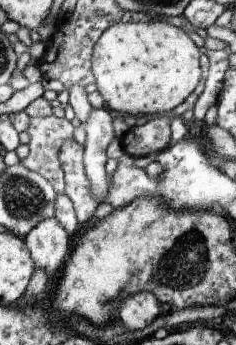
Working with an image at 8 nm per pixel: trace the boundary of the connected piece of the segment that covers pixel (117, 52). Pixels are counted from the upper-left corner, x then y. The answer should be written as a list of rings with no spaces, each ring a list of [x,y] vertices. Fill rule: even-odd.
[[[156,18],[146,23],[113,23],[95,43],[92,73],[104,107],[124,116],[160,116],[177,108],[200,83],[200,42]]]

